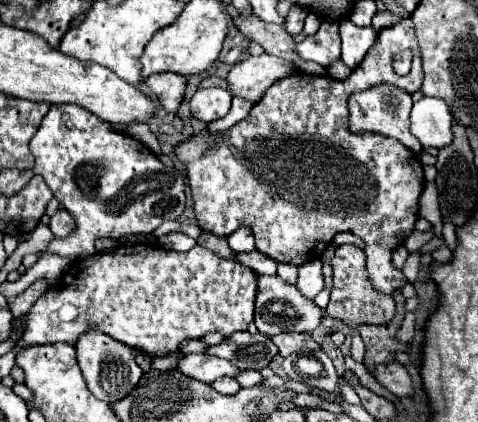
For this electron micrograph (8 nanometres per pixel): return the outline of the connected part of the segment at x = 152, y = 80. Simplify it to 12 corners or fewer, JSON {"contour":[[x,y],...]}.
{"contour":[[159,73],[145,83],[167,111],[179,109],[187,77]]}

